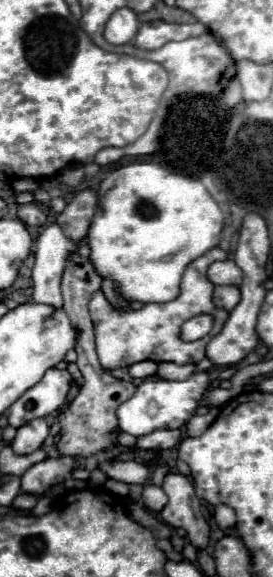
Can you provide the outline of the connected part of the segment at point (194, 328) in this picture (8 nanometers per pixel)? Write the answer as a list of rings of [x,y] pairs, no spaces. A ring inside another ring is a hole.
[[[201,314],[201,316],[195,316],[191,320],[187,320],[183,324],[183,330],[181,330],[181,338],[183,340],[197,340],[197,338],[203,338],[209,334],[213,326],[213,318],[207,316],[207,314]]]

